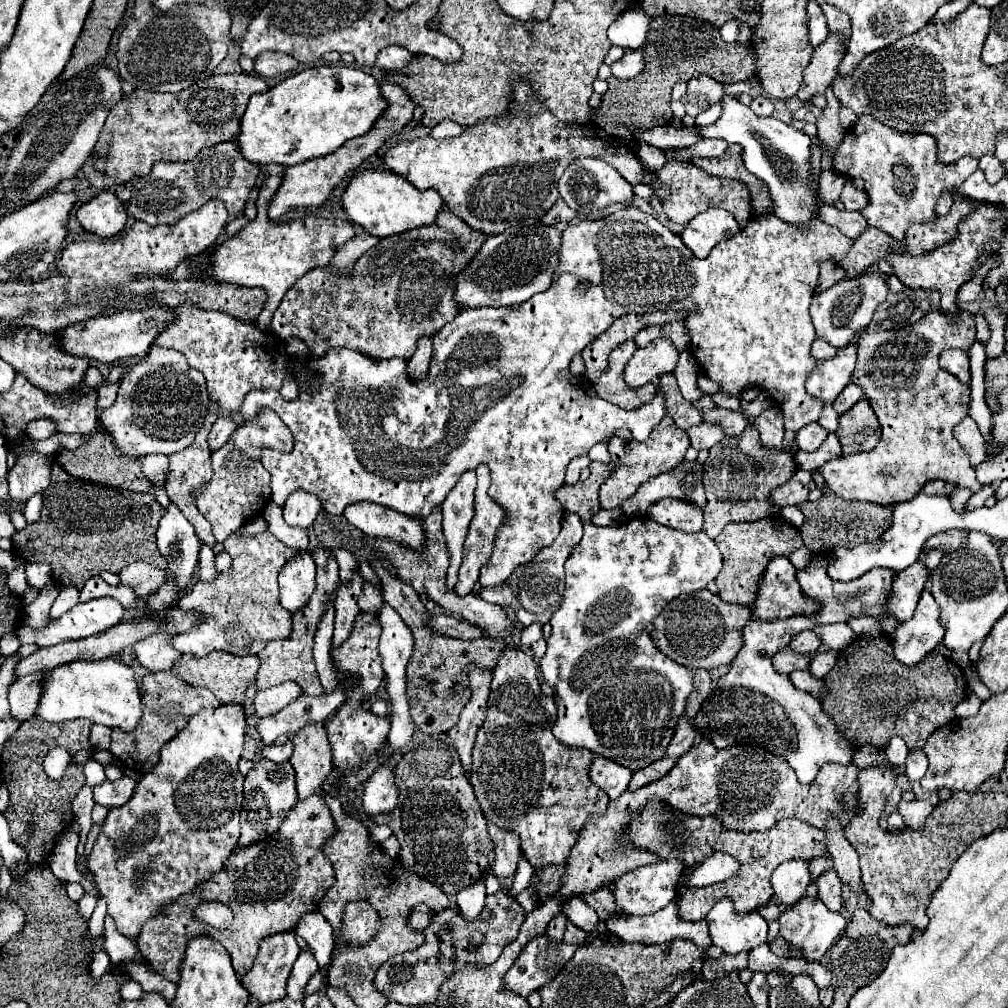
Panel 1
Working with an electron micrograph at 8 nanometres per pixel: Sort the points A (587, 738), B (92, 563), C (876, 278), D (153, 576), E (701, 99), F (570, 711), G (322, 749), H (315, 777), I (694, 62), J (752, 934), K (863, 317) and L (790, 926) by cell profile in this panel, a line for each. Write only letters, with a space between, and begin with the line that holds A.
A F
B
C K
D
E
G H
I
J
L

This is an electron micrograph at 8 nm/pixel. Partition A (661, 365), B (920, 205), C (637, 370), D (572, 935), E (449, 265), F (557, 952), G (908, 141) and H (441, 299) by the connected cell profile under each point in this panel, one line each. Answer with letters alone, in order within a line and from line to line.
A C
B G
D
E H
F

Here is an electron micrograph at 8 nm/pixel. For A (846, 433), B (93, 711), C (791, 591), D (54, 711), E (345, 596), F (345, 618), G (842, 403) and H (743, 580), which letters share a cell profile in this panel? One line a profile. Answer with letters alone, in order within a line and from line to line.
A
B D
C
E F
G
H

